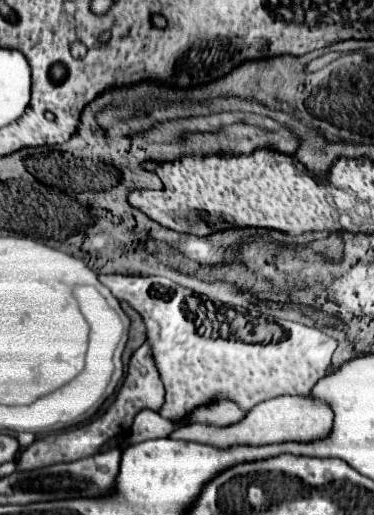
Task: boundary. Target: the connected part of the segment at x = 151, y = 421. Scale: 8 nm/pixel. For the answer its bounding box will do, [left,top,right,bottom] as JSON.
[126,409,180,443]

